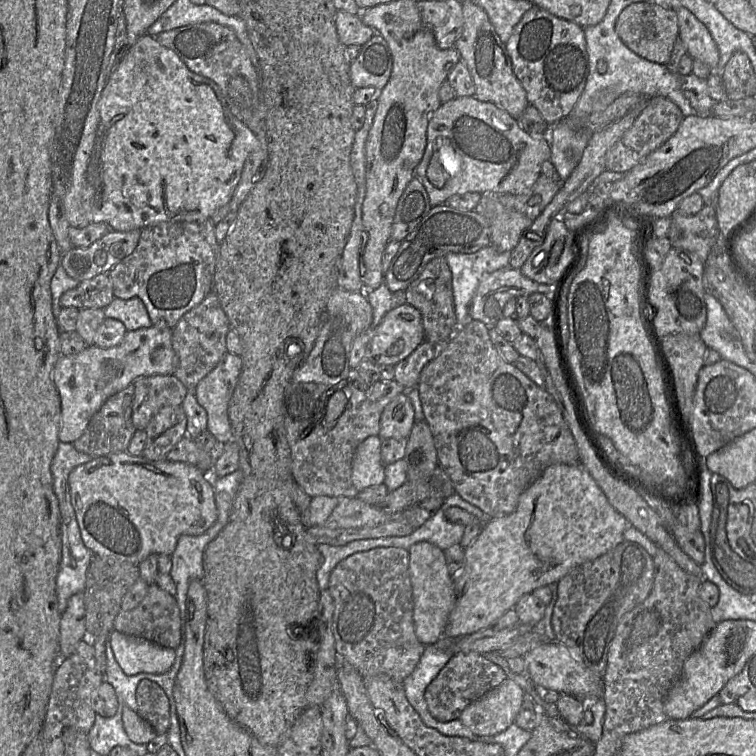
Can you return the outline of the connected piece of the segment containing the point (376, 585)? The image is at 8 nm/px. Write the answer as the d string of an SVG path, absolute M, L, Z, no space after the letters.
M378 547L352 554L333 569L328 590L334 604L337 656L352 664L364 680L386 675L403 683L425 650L415 634L408 551Z

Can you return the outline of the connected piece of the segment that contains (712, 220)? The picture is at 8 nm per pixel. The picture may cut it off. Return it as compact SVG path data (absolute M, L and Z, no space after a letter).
M704 205L694 215L675 211L670 217L668 238L672 247L693 252L705 263L719 235L714 205Z

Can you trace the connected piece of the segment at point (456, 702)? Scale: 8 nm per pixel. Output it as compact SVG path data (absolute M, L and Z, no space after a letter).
M476 652L452 654L447 664L425 690L425 700L431 715L440 722L459 719L462 712L488 691L508 678L505 671L484 655Z

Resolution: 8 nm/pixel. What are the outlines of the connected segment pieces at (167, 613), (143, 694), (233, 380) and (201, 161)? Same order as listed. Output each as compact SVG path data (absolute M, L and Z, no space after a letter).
M156 583L150 584L146 595L135 608L119 611L114 620L113 629L163 647L177 648L180 643L180 616L176 596L161 589Z
M142 680L136 689L138 714L157 734L166 734L170 725L170 703L163 689L155 682Z
M226 352L194 388L198 403L207 412L207 430L219 444L232 440L228 405L241 371L241 356Z
M148 33L140 36L127 49L120 63L111 72L100 96L98 111L100 123L86 177L87 186L93 187L93 194L89 197L89 211L91 222L105 223L113 231L143 229L160 222L197 222L211 218L218 209L230 201L239 183L247 157L257 149L256 135L228 113L216 85L211 80L189 70L174 51L161 45Z

